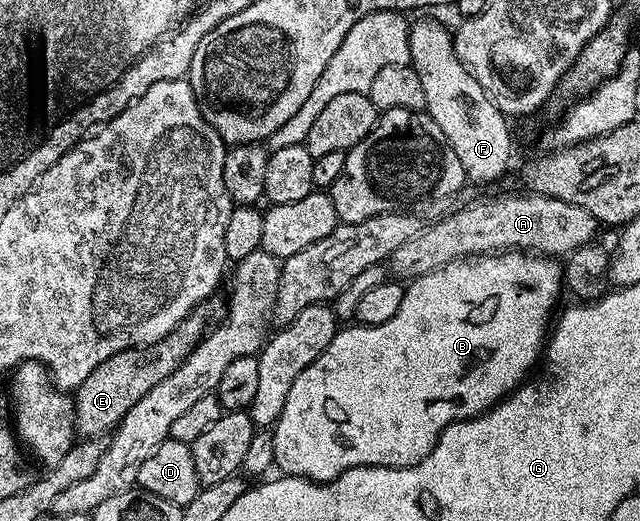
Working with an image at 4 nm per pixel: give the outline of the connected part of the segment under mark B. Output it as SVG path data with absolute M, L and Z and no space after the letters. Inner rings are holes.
M521 251L461 257L458 261L447 263L435 271L424 273L422 277L412 278L405 285L403 303L399 303L399 311L395 311L395 315L391 315L387 323L378 325L353 323L342 328L331 339L328 347L301 372L299 379L291 383L287 403L279 415L277 424L271 429L276 468L281 468L282 474L291 477L304 477L306 481L324 483L334 481L340 473L345 473L349 469L358 469L361 465L382 465L388 469L403 469L406 465L417 464L437 446L437 440L448 425L487 412L522 384L523 378L530 372L528 369L533 364L533 368L538 364L547 344L551 318L558 308L557 296L560 295L561 289L563 293L563 265L560 260L549 255L526 255Z

